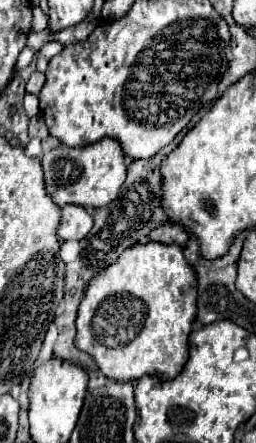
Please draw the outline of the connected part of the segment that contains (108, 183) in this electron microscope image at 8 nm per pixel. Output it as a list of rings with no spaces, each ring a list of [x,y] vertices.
[[[102,138],[82,148],[60,146],[42,156],[46,192],[58,206],[80,204],[90,208],[102,208],[118,196],[120,186],[126,180],[126,156],[122,146],[114,138]]]

